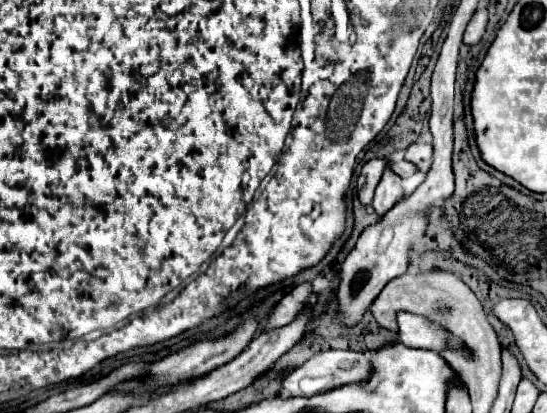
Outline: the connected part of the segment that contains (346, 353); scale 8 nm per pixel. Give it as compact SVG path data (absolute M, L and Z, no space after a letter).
M325 350L315 356L311 356L305 364L293 368L287 372L287 376L281 380L281 392L285 396L315 396L345 384L357 384L365 382L369 378L369 360L363 352L351 352L351 350Z

